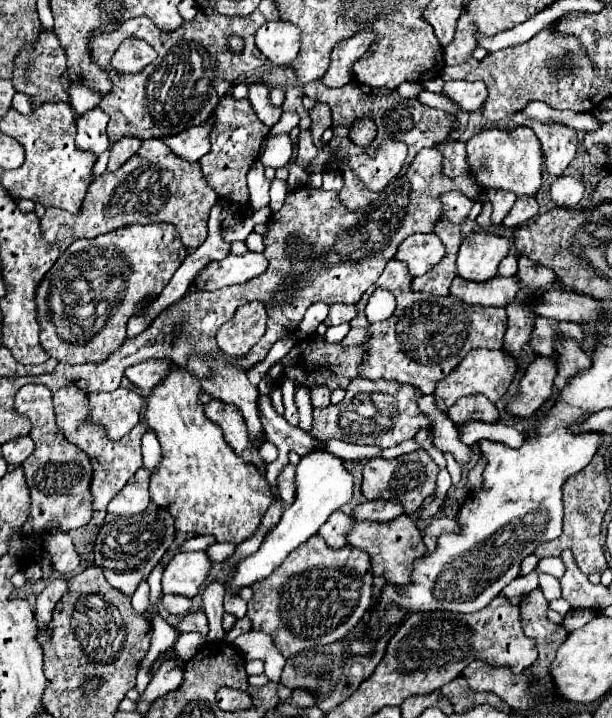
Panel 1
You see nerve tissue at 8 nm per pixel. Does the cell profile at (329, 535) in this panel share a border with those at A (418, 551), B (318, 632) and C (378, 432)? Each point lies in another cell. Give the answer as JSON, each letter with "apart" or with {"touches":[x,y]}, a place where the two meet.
{"A":{"touches":[349,532]},"B":{"touches":[329,544]},"C":"apart"}

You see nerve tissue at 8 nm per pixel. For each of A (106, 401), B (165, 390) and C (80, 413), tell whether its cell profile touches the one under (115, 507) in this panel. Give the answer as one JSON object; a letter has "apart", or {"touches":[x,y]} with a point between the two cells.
{"A":"apart","B":{"touches":[148,490]},"C":{"touches":[121,488]}}

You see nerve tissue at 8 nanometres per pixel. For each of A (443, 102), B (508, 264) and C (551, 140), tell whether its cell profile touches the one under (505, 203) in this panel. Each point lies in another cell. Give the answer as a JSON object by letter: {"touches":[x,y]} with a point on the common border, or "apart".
{"A":"apart","B":"apart","C":"apart"}

